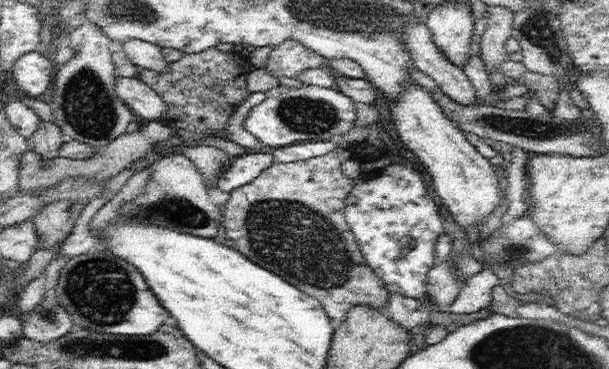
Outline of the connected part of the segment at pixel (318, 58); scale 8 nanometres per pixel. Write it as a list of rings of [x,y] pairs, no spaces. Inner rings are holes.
[[[292,38],[284,40],[269,53],[265,69],[274,77],[298,78],[302,70],[324,67],[327,63],[319,53]]]

